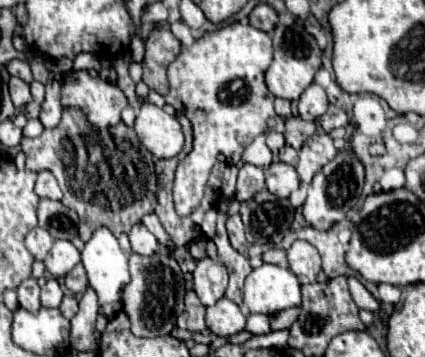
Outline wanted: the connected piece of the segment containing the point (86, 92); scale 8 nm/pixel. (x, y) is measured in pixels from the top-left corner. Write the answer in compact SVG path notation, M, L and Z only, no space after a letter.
M72 71L72 79L64 79L60 101L64 109L80 109L88 123L98 129L120 123L120 113L128 105L126 95L114 83L92 77L88 71Z

